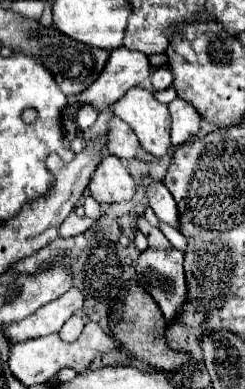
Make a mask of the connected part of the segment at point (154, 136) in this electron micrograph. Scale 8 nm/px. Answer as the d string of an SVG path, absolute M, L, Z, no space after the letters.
M140 86L128 90L128 94L112 106L112 112L134 130L146 152L154 156L164 156L168 152L170 114L166 104L160 104L154 98L152 90Z

